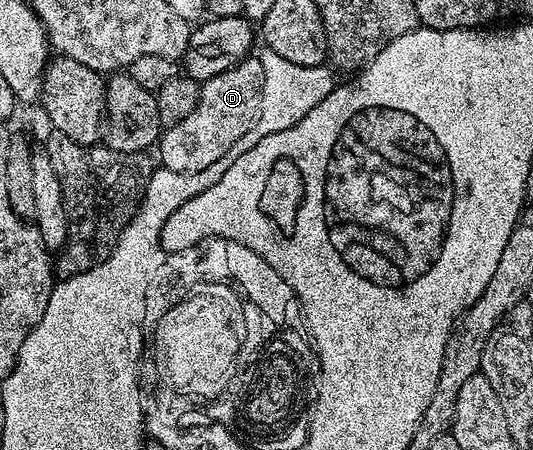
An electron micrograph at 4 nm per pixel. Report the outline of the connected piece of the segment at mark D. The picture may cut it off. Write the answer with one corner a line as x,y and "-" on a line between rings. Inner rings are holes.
257,56
243,58
231,68
227,68
227,72
219,72
217,76
211,76
211,80
200,83
195,108
191,108
191,112
187,112
187,116
183,116
179,124
168,127
159,139
160,165
171,172
203,172
203,168
218,160
219,156
227,151
227,148
231,147
231,144
234,144
255,120
261,88
263,88
263,67

